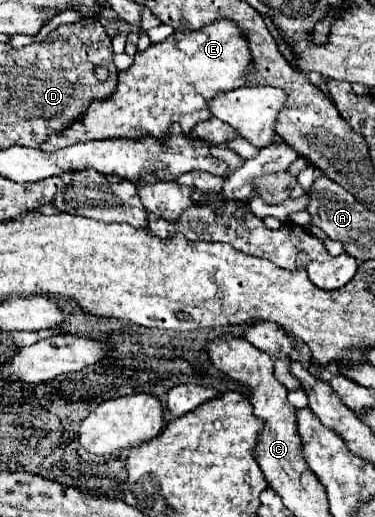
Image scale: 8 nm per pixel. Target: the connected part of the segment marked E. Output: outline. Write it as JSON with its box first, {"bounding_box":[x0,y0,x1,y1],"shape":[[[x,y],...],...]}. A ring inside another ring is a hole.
{"bounding_box":[40,21,252,151],"shape":[[[216,21],[212,25],[206,25],[196,31],[174,31],[168,39],[162,43],[152,43],[144,53],[136,53],[132,67],[128,71],[120,71],[120,83],[118,91],[106,99],[106,101],[94,101],[84,115],[84,119],[78,119],[68,127],[62,135],[50,137],[46,143],[40,145],[40,149],[58,151],[66,145],[74,145],[78,141],[90,141],[90,139],[110,139],[110,137],[128,137],[128,139],[142,139],[142,137],[156,137],[156,139],[168,139],[170,127],[174,123],[180,123],[184,135],[190,135],[194,127],[202,121],[212,119],[212,113],[208,109],[208,101],[216,97],[216,93],[228,93],[232,89],[244,87],[248,81],[248,71],[252,71],[252,53],[248,49],[248,37],[244,37],[242,29],[232,21]]]}

